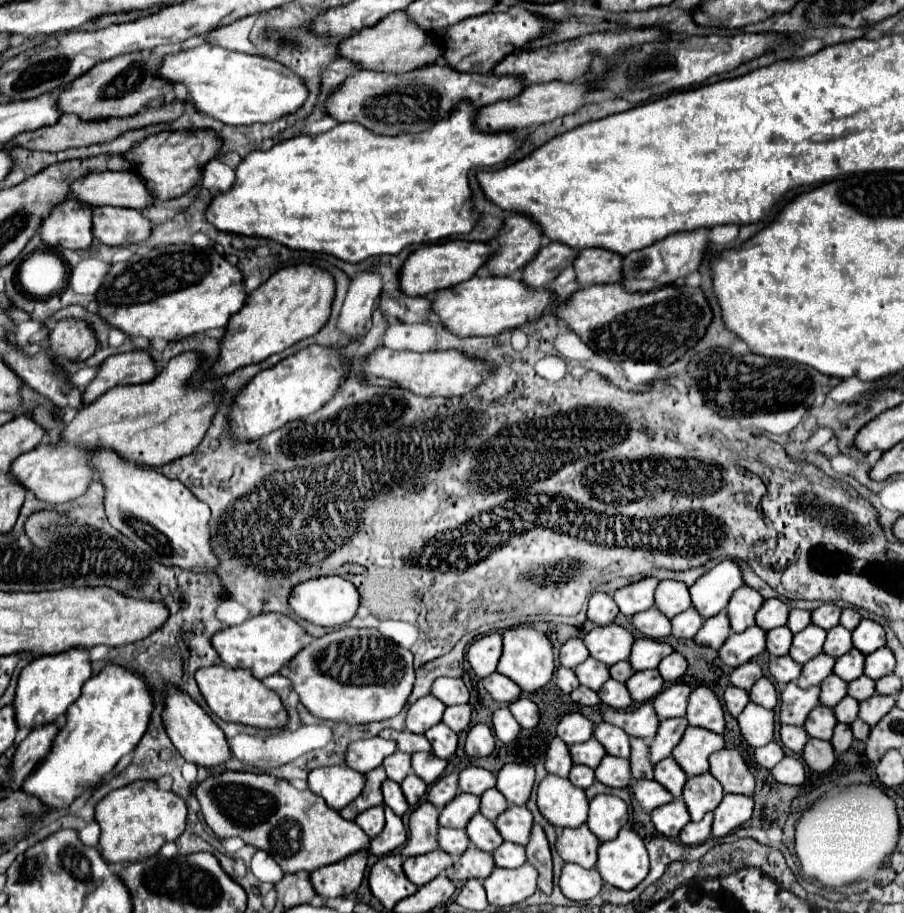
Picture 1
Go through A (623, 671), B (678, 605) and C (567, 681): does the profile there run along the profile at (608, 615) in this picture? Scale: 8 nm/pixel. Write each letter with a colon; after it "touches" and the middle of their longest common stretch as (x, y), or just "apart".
A: apart
B: apart
C: apart

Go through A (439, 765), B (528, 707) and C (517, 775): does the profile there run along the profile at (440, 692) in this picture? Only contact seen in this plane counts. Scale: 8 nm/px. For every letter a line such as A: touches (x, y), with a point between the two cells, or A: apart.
A: apart
B: apart
C: apart

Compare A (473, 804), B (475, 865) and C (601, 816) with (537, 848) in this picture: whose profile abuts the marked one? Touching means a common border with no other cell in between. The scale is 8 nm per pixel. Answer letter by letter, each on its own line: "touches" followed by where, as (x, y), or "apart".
A: apart
B: apart
C: apart

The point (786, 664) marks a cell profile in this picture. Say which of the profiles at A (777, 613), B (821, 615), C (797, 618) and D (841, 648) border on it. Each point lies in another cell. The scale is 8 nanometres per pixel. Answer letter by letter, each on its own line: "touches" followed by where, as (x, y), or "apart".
A: apart
B: apart
C: apart
D: apart

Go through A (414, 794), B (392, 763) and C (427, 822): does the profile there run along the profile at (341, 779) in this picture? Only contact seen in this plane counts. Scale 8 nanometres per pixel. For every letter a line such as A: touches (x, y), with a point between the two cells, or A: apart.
A: apart
B: apart
C: apart

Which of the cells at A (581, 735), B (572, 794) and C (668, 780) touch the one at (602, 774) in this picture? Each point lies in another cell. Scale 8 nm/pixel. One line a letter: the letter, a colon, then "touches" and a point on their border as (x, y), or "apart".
A: apart
B: apart
C: apart

